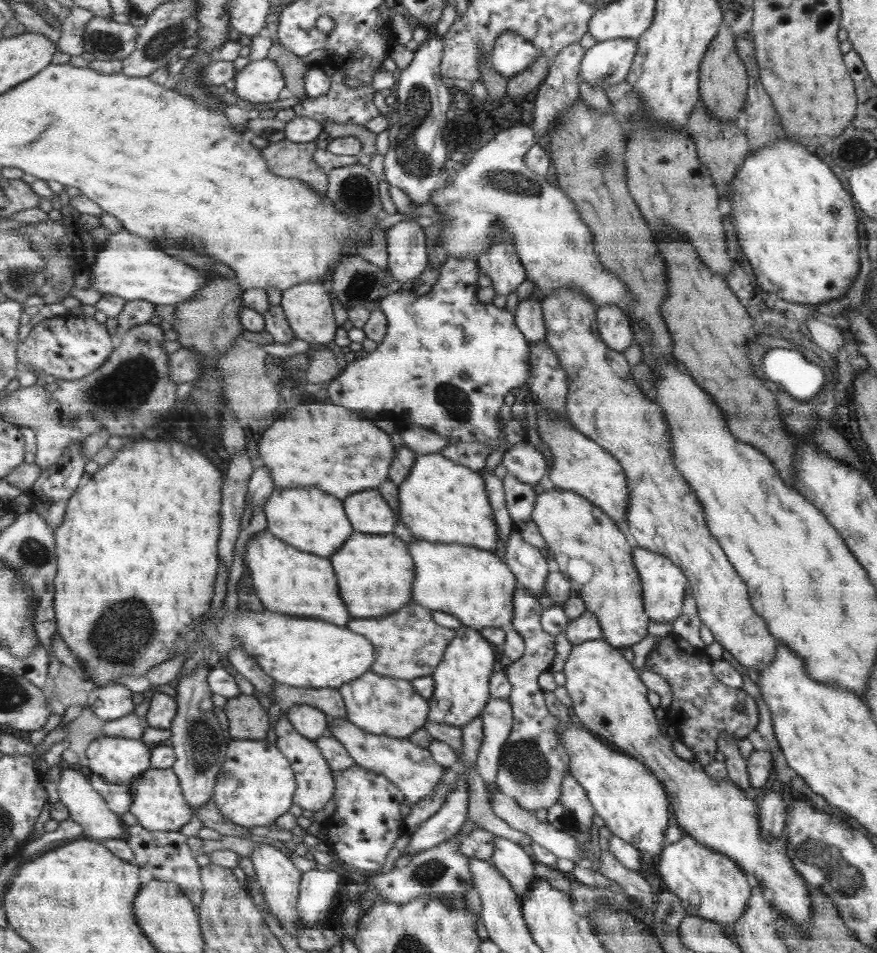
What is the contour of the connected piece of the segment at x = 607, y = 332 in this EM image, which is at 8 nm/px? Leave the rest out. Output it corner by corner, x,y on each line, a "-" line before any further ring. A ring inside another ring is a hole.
617,305
602,306
598,311
598,333
606,345
620,353
636,341
629,317

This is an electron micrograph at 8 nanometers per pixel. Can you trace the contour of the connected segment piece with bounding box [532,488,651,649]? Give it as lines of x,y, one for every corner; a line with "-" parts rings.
556,488
537,495
532,519
548,542
560,572
566,571
570,558
582,558
592,565
590,581
576,586
575,595
598,617
604,638
619,649
630,648
644,639
651,622
645,612
644,589
633,562
633,546
614,520
580,493

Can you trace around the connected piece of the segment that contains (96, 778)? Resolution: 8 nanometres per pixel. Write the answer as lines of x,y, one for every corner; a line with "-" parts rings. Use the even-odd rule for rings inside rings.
87,770
94,788
106,797
109,808
118,815
125,816
131,812
135,802
132,789
124,784
112,784
102,774
97,774
92,770

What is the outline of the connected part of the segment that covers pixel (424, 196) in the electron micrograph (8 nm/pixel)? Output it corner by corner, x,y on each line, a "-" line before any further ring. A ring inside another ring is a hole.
430,30
428,40
414,51
410,66
397,72
398,88
394,95
398,104
398,123
387,128
390,145
383,161
384,174
390,185
408,194
414,206
428,203
430,194
444,185
441,173
449,158
442,132
453,100
453,90
440,80
444,52
443,38

